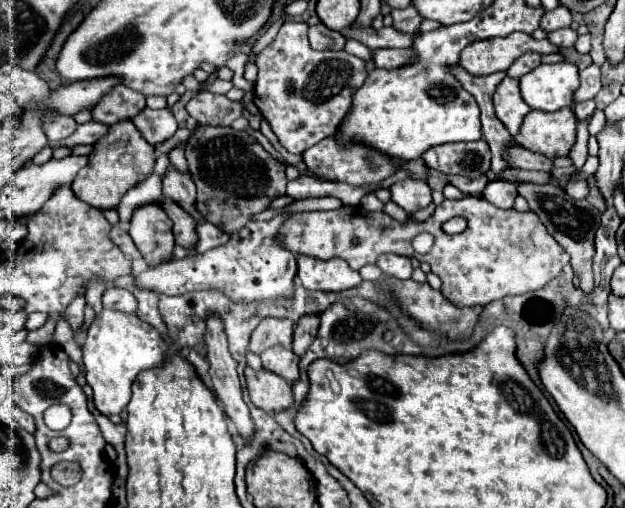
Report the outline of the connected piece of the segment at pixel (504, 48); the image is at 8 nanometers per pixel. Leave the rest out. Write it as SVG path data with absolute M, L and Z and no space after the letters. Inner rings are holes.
M512 32L504 38L488 38L466 46L460 56L460 66L474 76L488 76L508 70L510 64L526 52L552 54L558 52L558 48L550 44L550 40L534 40L530 34Z

